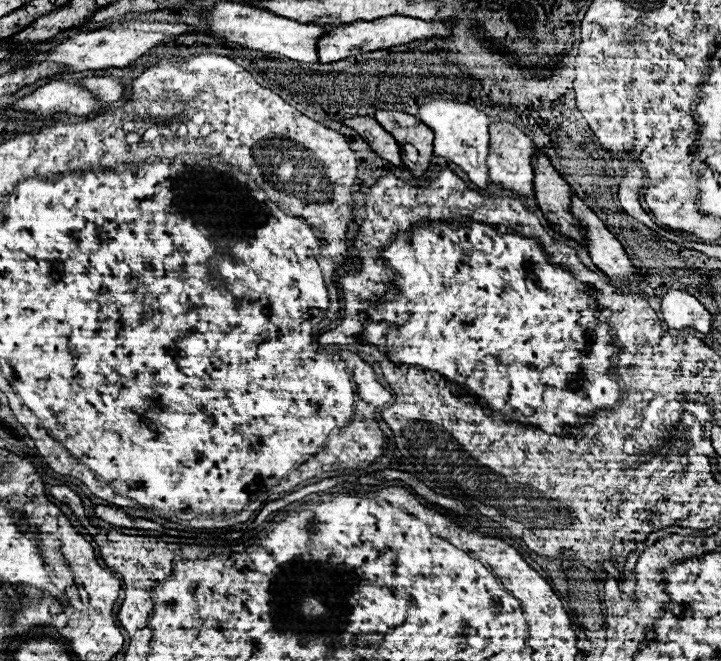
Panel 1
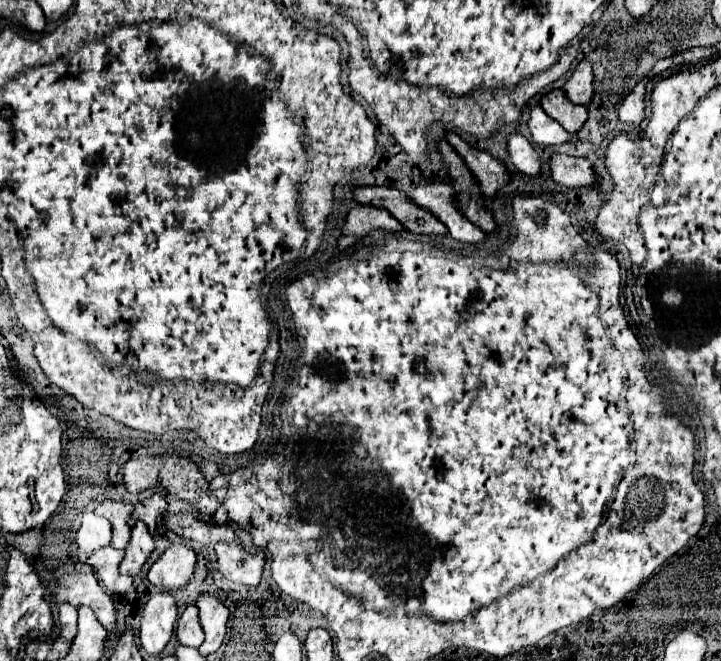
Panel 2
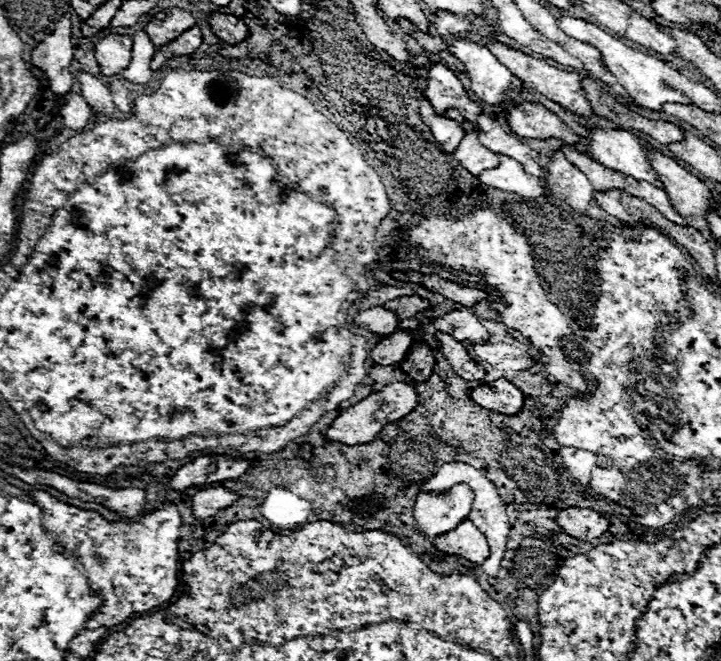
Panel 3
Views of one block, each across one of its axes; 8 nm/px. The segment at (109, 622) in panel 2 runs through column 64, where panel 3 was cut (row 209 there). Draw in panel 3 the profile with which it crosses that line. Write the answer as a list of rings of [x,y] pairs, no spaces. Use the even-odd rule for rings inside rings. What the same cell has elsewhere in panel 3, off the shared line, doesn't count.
[[[556,152],[550,160],[550,164],[546,166],[548,178],[546,178],[546,188],[552,196],[562,198],[566,204],[570,204],[576,212],[582,212],[590,218],[596,220],[606,220],[612,226],[620,228],[622,222],[616,220],[614,216],[610,216],[608,212],[604,212],[598,202],[594,200],[594,188],[588,182],[588,178],[584,176],[584,172],[580,172],[574,164],[570,164],[562,152]]]

